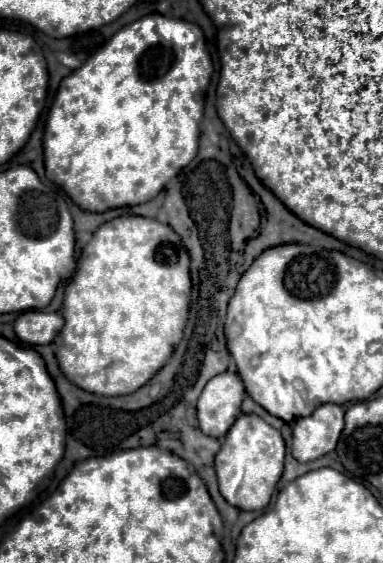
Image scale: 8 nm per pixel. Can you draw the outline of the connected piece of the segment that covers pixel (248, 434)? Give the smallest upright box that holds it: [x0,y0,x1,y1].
[216,414,284,510]

